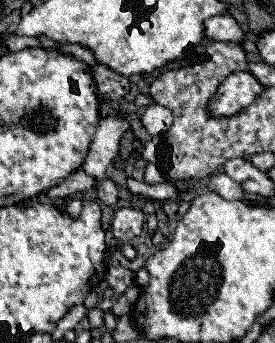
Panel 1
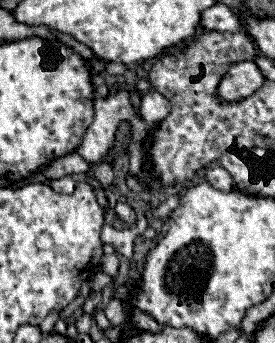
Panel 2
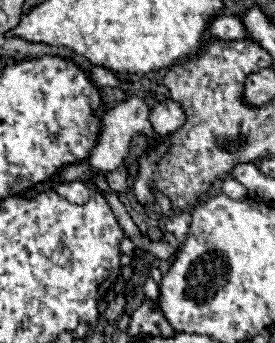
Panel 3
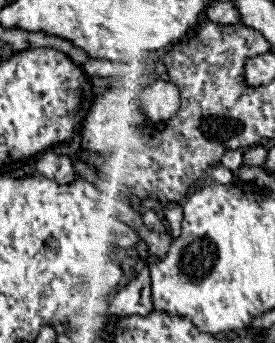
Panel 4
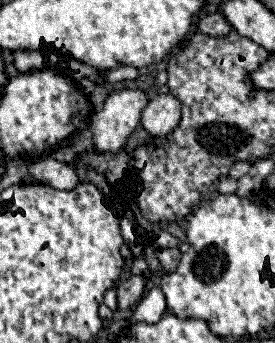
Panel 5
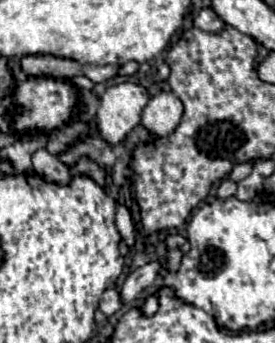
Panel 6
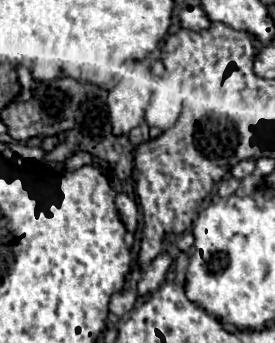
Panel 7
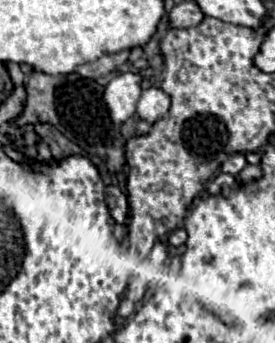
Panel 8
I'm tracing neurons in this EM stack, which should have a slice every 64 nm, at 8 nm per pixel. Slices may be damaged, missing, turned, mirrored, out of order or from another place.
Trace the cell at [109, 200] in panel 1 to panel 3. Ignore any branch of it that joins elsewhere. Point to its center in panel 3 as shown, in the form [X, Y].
[118, 180]

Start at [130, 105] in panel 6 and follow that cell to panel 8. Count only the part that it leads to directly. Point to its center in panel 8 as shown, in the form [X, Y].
[122, 94]

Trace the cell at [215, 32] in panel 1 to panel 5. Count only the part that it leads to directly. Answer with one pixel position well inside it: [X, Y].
[215, 25]

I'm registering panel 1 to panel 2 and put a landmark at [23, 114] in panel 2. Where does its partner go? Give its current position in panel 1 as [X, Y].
[24, 130]

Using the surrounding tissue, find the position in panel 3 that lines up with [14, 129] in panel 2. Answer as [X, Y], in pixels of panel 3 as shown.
[30, 143]

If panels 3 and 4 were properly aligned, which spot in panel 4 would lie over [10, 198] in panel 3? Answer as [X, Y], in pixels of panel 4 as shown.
[0, 183]

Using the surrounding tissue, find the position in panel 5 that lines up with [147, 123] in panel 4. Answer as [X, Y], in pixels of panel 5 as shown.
[152, 141]

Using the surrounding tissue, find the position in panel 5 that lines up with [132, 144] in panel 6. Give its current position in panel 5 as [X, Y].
[131, 143]

